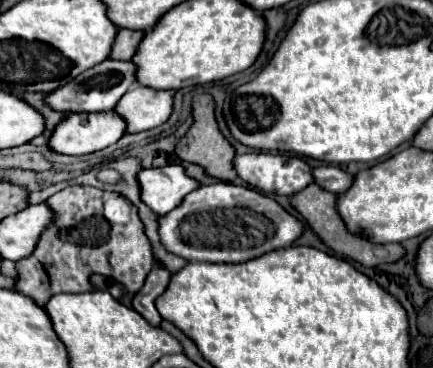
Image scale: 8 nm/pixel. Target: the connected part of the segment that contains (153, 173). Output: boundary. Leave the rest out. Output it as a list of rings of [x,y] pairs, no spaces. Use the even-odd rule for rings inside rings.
[[[166,165],[160,169],[142,169],[138,173],[140,199],[156,213],[170,213],[180,201],[198,187],[180,165]]]

